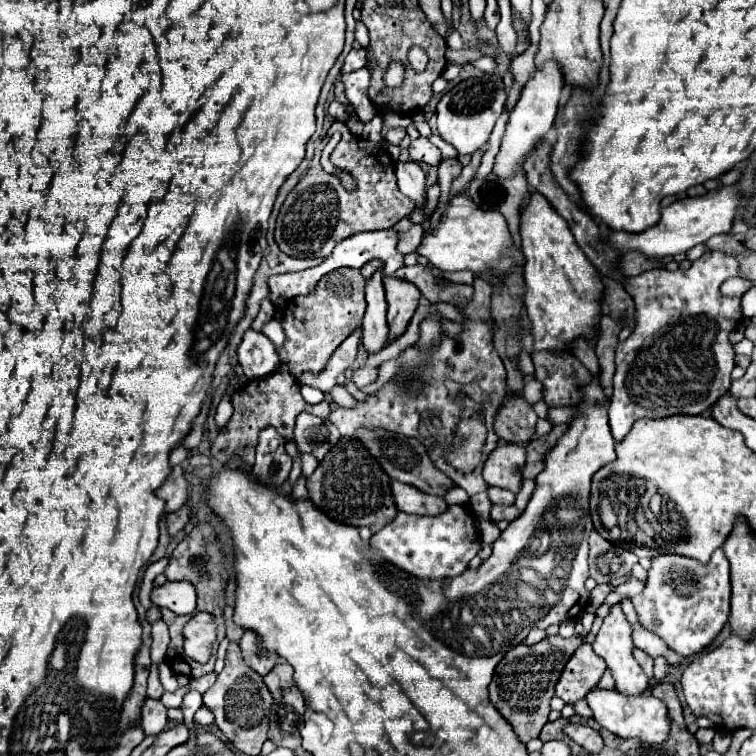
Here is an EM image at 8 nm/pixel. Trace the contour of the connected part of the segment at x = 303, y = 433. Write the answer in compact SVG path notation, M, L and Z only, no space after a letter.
M298 414L294 428L294 442L302 454L312 454L318 462L324 460L328 450L336 446L340 440L340 432L328 418L318 418L314 414Z

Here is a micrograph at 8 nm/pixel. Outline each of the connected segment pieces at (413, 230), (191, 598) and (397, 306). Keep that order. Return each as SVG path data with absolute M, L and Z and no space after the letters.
M412 224L410 230L402 232L402 236L400 236L400 250L402 250L402 254L414 252L414 250L420 246L422 236L424 236L422 224Z
M166 582L152 590L152 602L160 608L170 608L176 614L192 614L196 608L196 590L190 582Z
M384 276L384 290L386 290L386 302L388 302L390 340L394 340L406 330L418 306L420 290L414 284L398 280L394 276Z

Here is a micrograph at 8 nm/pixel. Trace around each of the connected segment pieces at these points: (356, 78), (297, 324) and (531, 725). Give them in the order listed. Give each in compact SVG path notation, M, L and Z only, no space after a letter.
M360 68L356 72L344 74L342 82L344 82L344 94L346 94L348 102L352 104L352 108L356 110L360 122L372 120L372 116L376 114L376 108L370 102L370 98L366 96L366 90L370 84L370 72L366 68Z
M344 268L334 270L332 274L326 274L316 290L312 294L306 294L304 298L292 302L284 308L282 314L282 328L286 334L284 346L278 350L280 360L286 360L290 364L290 372L300 378L304 372L320 374L324 366L328 364L334 350L342 344L344 338L356 328L362 326L362 316L366 310L364 300L364 276L360 270Z
M546 636L542 642L534 646L518 644L506 652L506 656L496 666L494 678L490 682L490 700L496 710L512 724L522 744L540 736L542 726L548 720L550 698L554 696L554 684L570 660L574 650L582 644L580 636L562 638L562 636Z

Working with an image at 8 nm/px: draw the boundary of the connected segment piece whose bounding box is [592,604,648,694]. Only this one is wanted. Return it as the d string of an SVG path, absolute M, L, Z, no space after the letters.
M612 604L608 616L602 622L600 632L596 634L596 640L592 644L594 652L598 656L602 656L608 664L608 668L612 670L612 676L616 680L616 688L624 694L640 694L648 688L648 676L644 674L642 666L638 664L638 660L634 658L634 642L632 642L632 624L626 620L620 604Z

